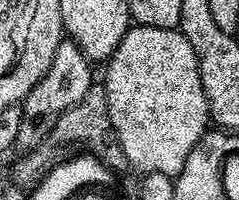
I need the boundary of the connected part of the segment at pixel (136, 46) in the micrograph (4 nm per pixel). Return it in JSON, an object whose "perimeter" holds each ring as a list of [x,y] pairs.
{"perimeter":[[[132,25],[125,32],[121,44],[117,44],[110,58],[106,59],[105,66],[107,75],[101,79],[101,85],[107,93],[111,123],[128,163],[143,174],[161,172],[178,176],[185,168],[189,152],[193,152],[195,145],[209,129],[207,97],[201,84],[201,72],[193,44],[189,44],[189,40],[185,40],[177,28],[166,30]]]}

